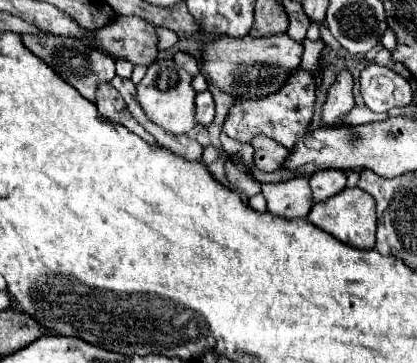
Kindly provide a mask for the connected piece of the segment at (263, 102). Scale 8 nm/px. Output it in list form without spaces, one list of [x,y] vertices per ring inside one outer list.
[[[323,39],[317,41],[303,41],[303,61],[299,65],[299,71],[293,73],[285,87],[279,89],[277,93],[273,93],[271,97],[263,97],[257,101],[237,101],[231,111],[229,117],[225,119],[223,125],[223,133],[227,133],[231,139],[241,141],[241,143],[249,143],[255,135],[267,135],[275,141],[279,141],[281,145],[285,145],[289,151],[293,149],[295,141],[301,139],[303,133],[309,131],[309,121],[313,117],[313,103],[315,103],[315,77],[313,71],[319,71],[319,61],[321,61],[321,51],[325,49]]]

